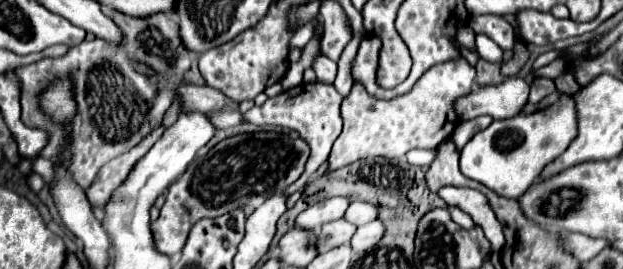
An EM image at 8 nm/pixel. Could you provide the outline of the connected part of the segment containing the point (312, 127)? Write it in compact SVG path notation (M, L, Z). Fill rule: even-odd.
M315 82L315 84L299 84L291 90L281 92L275 98L267 98L267 102L263 106L253 106L249 112L245 112L247 122L257 124L257 126L285 126L285 128L291 128L291 130L299 132L299 136L303 140L307 140L309 146L311 146L311 156L307 160L307 168L303 172L303 176L293 186L289 186L284 191L287 197L301 190L301 188L305 188L305 184L313 180L319 166L327 160L327 156L331 152L331 146L333 146L333 140L341 132L341 112L339 112L341 100L343 100L343 96L339 96L339 92L335 90L333 84Z

